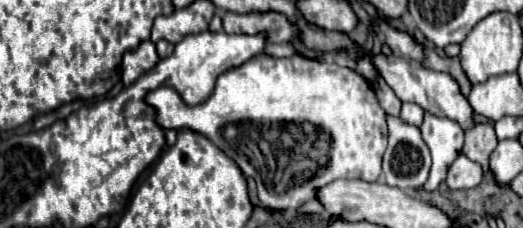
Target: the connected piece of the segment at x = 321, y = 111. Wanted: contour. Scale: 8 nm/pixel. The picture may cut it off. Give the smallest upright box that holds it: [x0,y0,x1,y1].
[144,53,388,209]

